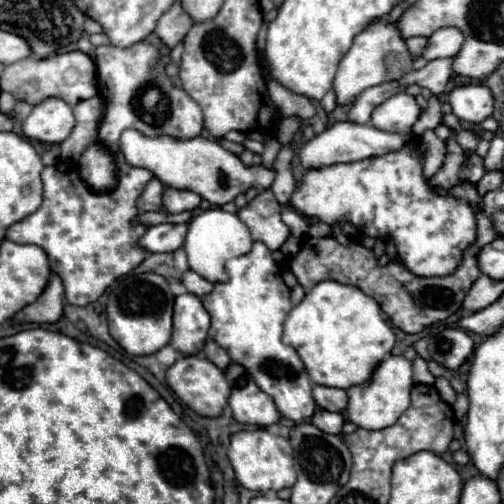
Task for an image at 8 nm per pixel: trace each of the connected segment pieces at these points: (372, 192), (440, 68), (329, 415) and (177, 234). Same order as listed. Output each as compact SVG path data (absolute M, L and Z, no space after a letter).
M406 146L378 158L352 164L308 168L290 206L326 224L352 222L362 234L392 238L398 258L416 276L446 276L456 270L468 244L476 238L474 210L452 196L438 196L422 176L424 160Z
M454 58L430 60L422 70L414 70L414 72L406 74L400 80L400 86L406 88L408 84L418 84L422 88L428 88L438 98L448 88L448 80L452 76L452 62L454 62Z
M318 408L310 420L314 426L318 426L320 430L326 430L328 434L342 434L342 426L344 426L344 418L338 412L328 412Z
M156 224L146 228L144 236L138 238L138 246L146 252L174 252L182 246L186 236L186 224Z

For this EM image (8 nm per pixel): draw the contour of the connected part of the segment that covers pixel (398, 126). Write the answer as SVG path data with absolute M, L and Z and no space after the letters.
M398 92L374 108L370 124L386 132L406 132L412 128L418 116L420 106L416 104L416 98L408 96L406 92Z

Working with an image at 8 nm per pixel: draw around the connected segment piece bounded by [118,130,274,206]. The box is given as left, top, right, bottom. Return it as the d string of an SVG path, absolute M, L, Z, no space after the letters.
M124 130L118 142L118 150L128 166L146 168L158 178L164 186L176 190L190 190L196 192L200 198L208 200L212 206L222 206L232 202L238 194L246 192L250 186L258 186L260 190L270 188L274 180L274 170L264 166L244 166L240 158L228 150L224 150L214 140L204 136L180 140L170 136L146 136L140 130Z

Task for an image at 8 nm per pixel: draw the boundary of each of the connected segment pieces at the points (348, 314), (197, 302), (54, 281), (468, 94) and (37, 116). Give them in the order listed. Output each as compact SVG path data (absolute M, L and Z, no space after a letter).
M322 280L290 310L284 322L284 342L294 346L314 384L344 390L356 384L362 386L370 382L374 368L390 354L396 340L382 314L378 302L360 288Z
M182 294L174 300L174 332L170 344L180 354L198 354L208 338L210 316L202 300L194 294Z
M52 274L44 292L38 296L36 302L32 302L30 306L24 306L14 320L16 322L56 322L62 316L62 308L64 308L64 286L62 280Z
M478 82L454 86L448 94L448 102L458 120L470 124L482 124L494 110L492 92Z
M48 98L42 104L34 106L30 116L22 122L22 130L28 138L60 144L74 130L76 120L72 108L60 98Z

